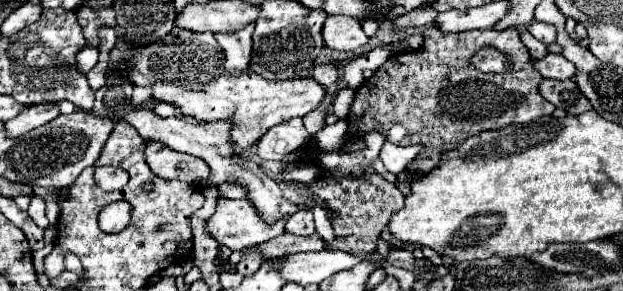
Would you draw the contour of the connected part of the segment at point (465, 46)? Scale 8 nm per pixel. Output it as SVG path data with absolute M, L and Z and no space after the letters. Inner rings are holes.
M430 25L424 29L424 45L418 51L404 51L392 55L380 69L374 71L370 79L366 79L354 95L350 113L348 113L348 139L346 141L358 141L366 133L376 131L386 137L386 141L394 145L422 145L422 151L416 155L414 161L408 163L408 173L430 173L430 169L438 167L442 161L442 151L458 149L468 137L474 137L482 131L496 131L506 125L518 125L518 123L530 123L538 117L552 115L556 109L552 103L548 103L540 95L540 73L528 65L528 53L520 41L520 33L514 29L496 31L496 29L474 29L474 31L462 31L462 33L444 33L438 27ZM480 45L496 45L498 49L504 49L512 53L512 63L516 69L512 73L480 73L478 69L472 69L468 65L468 57L480 49Z

